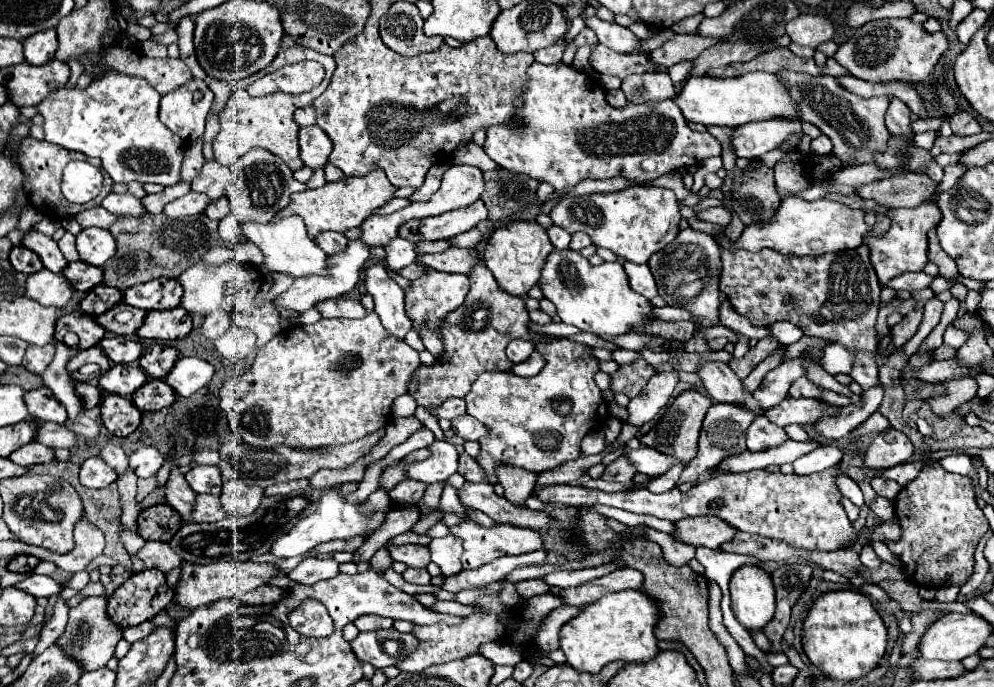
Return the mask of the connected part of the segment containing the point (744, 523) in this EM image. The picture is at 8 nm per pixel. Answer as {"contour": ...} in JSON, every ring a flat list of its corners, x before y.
{"contour":[[838,465,822,473,800,477,794,473,784,475,760,469,748,473,720,475,694,485,694,489,686,493,674,487,662,495,650,493,646,487,622,493,604,493,604,491,584,489,578,485,552,485,532,491,532,495,544,503,564,503,570,507,610,505,632,513,654,515,666,521,678,521,692,515,714,515,724,519,738,531,780,539,808,551,836,551,858,541,858,533,854,531,842,507,842,497,836,487,836,471]]}

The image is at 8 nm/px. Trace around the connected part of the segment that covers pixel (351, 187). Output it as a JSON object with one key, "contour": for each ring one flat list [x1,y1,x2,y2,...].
{"contour":[[376,169,364,177,344,177,336,183,326,183,320,189,306,189,302,193,292,195,292,201,286,209,278,213,278,219,288,215,300,215,306,223,306,231,310,239,316,239,324,231,338,231,346,233,352,227,360,227,364,219,378,207,382,207,386,201,392,199,392,193,396,187,388,183,384,171]]}

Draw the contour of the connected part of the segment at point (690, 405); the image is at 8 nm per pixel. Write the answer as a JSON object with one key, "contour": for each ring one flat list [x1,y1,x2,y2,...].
{"contour":[[688,389,674,399,670,409,666,409,664,417,660,417,660,421,650,429,650,433,646,433,640,439,640,443,646,447,652,447,656,451,662,451,664,455,672,455,672,457,688,463,688,459,692,459,692,455,696,455,700,427,702,427,702,421,704,421,704,415,708,409,710,409,710,399,704,397,696,389]]}

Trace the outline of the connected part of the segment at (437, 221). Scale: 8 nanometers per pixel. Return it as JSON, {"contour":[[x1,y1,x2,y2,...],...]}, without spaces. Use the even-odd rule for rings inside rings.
{"contour":[[478,199,476,203,462,207,460,211,448,211,444,215,428,217,428,219,412,219,410,223,404,223,400,227,400,237,408,241,438,241,438,239,448,239,458,233,470,231,476,227,480,221,486,219,486,207]]}

